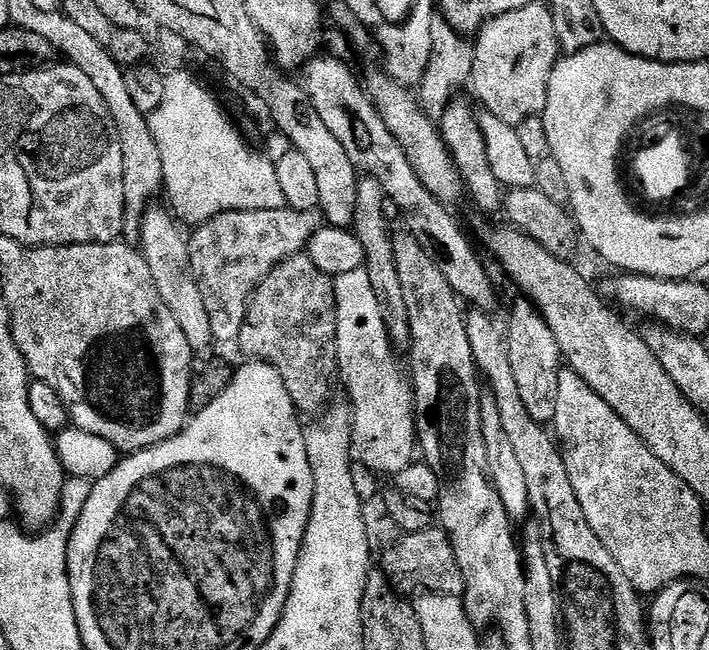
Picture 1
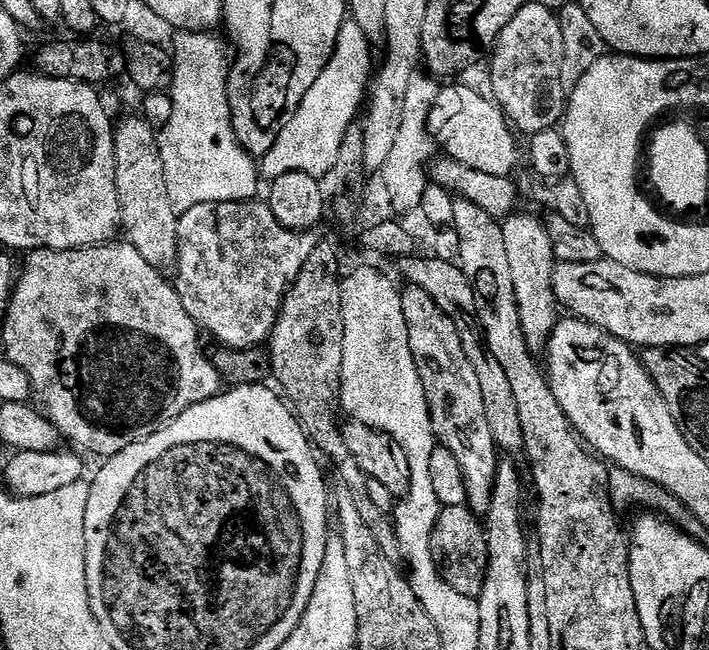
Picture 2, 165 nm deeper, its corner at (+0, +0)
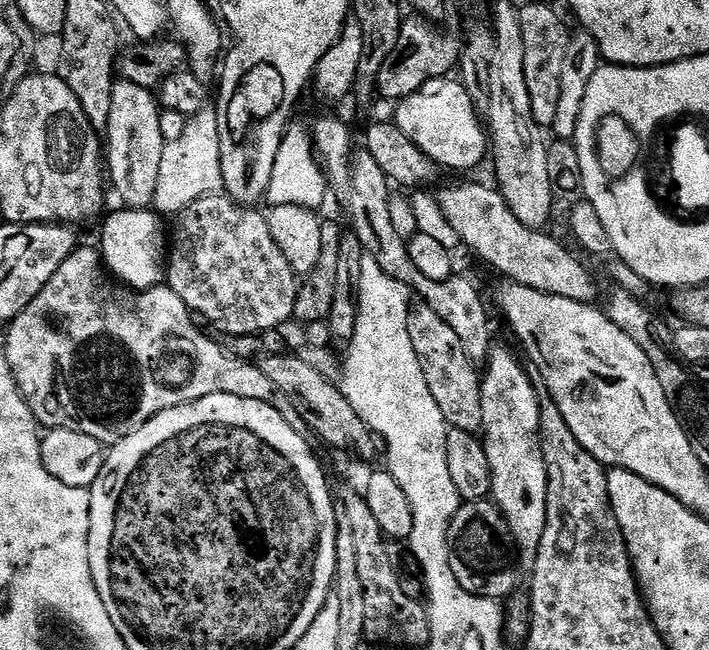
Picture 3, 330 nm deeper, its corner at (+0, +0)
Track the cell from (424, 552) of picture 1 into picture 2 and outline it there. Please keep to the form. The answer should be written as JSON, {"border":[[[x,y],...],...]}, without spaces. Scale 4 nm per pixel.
{"border":[[[467,506],[441,507],[430,546],[440,577],[450,582],[450,586],[454,586],[458,594],[479,597],[488,569],[488,538],[481,517]]]}

